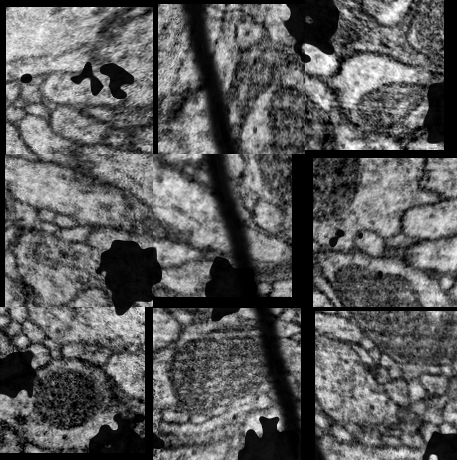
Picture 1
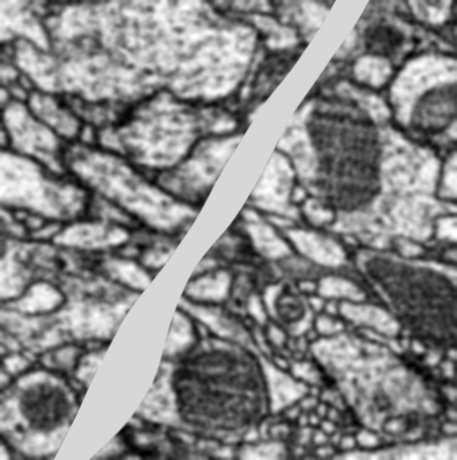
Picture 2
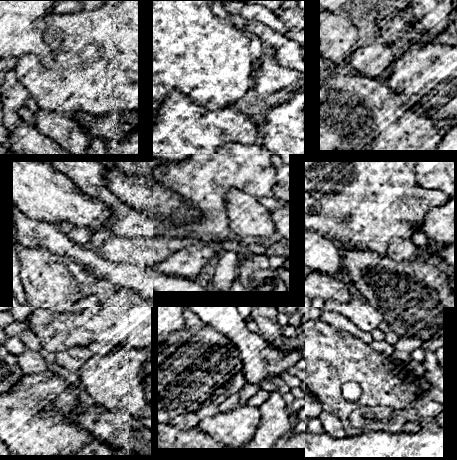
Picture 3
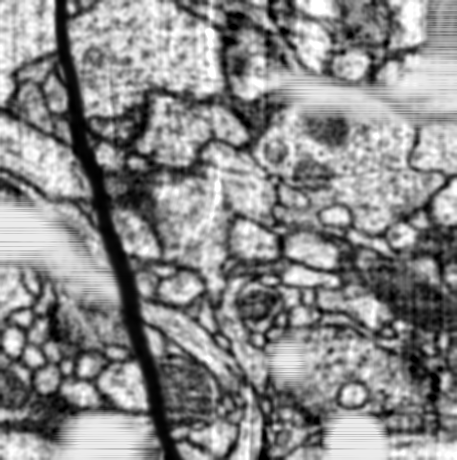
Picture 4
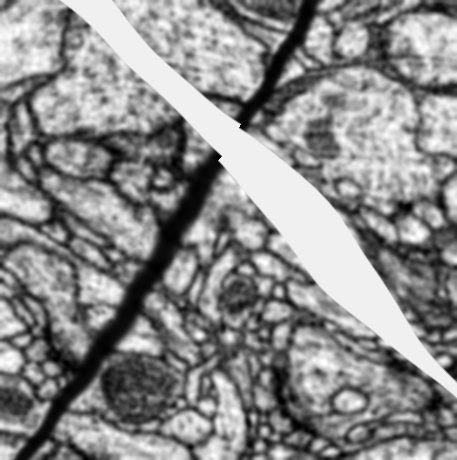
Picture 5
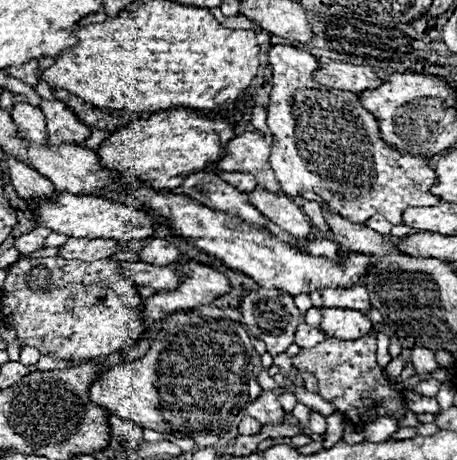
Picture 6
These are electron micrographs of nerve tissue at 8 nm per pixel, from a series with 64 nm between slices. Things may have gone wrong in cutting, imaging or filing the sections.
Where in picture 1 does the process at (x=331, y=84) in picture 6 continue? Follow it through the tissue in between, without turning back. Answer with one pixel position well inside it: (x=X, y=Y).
(x=317, y=57)

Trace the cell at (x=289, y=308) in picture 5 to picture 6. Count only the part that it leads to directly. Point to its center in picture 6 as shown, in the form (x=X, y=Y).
(x=307, y=337)

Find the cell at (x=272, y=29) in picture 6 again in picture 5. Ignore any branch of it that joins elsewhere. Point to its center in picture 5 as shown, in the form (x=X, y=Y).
(x=317, y=38)

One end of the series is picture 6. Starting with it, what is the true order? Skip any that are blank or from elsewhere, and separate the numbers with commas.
6, 1, 2, 3, 4, 5

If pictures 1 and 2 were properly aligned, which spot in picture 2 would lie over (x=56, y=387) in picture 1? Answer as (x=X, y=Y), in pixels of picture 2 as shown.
(x=35, y=396)

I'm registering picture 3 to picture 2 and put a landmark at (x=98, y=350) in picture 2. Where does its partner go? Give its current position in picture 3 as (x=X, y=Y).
(x=114, y=357)

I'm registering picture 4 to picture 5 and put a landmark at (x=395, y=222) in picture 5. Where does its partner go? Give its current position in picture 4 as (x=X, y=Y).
(x=387, y=231)

